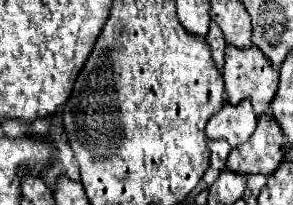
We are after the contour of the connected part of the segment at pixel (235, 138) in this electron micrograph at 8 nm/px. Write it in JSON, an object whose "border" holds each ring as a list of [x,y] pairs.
{"border":[[[248,99],[238,105],[224,103],[222,109],[208,119],[206,137],[208,139],[226,139],[232,147],[242,145],[256,129],[256,113]]]}

